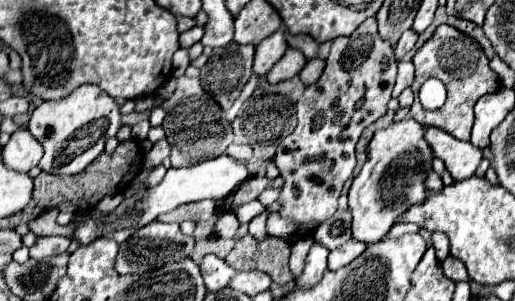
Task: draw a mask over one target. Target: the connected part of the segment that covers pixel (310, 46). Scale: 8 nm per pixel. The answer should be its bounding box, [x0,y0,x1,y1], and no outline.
[285,32,319,60]

